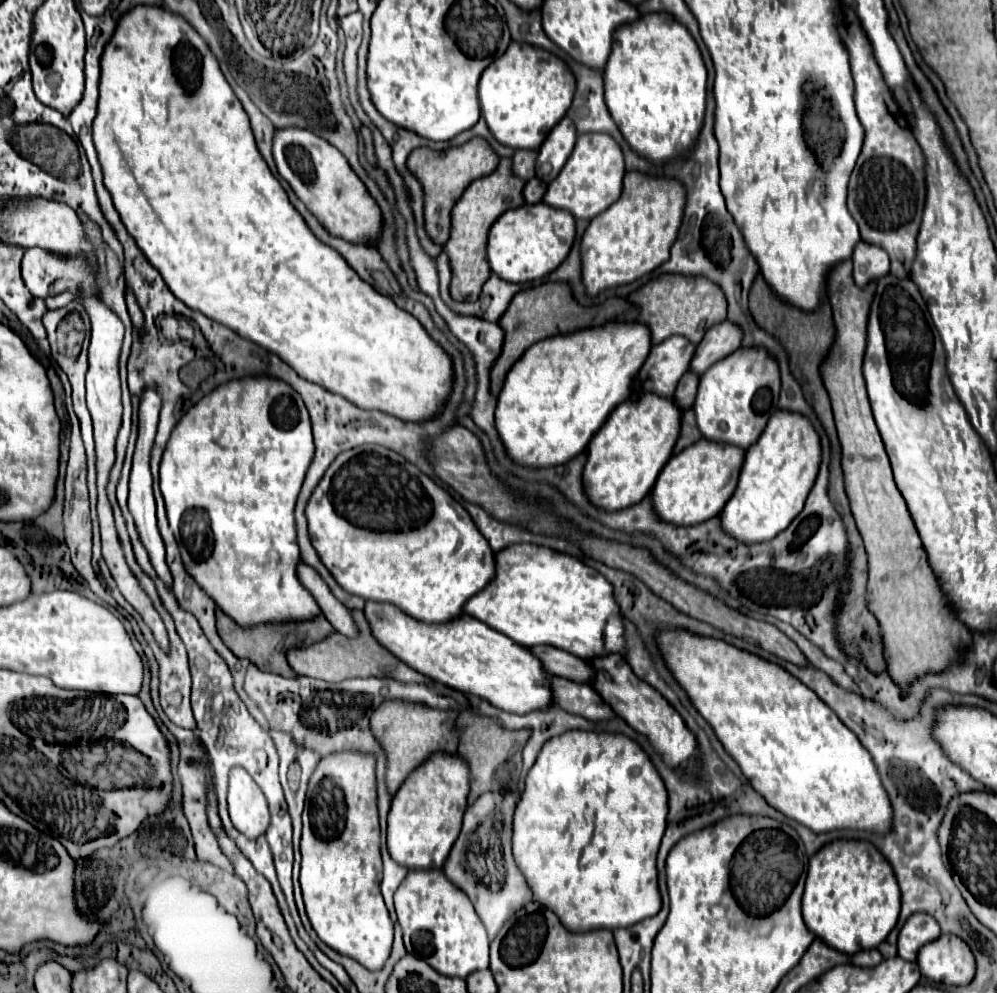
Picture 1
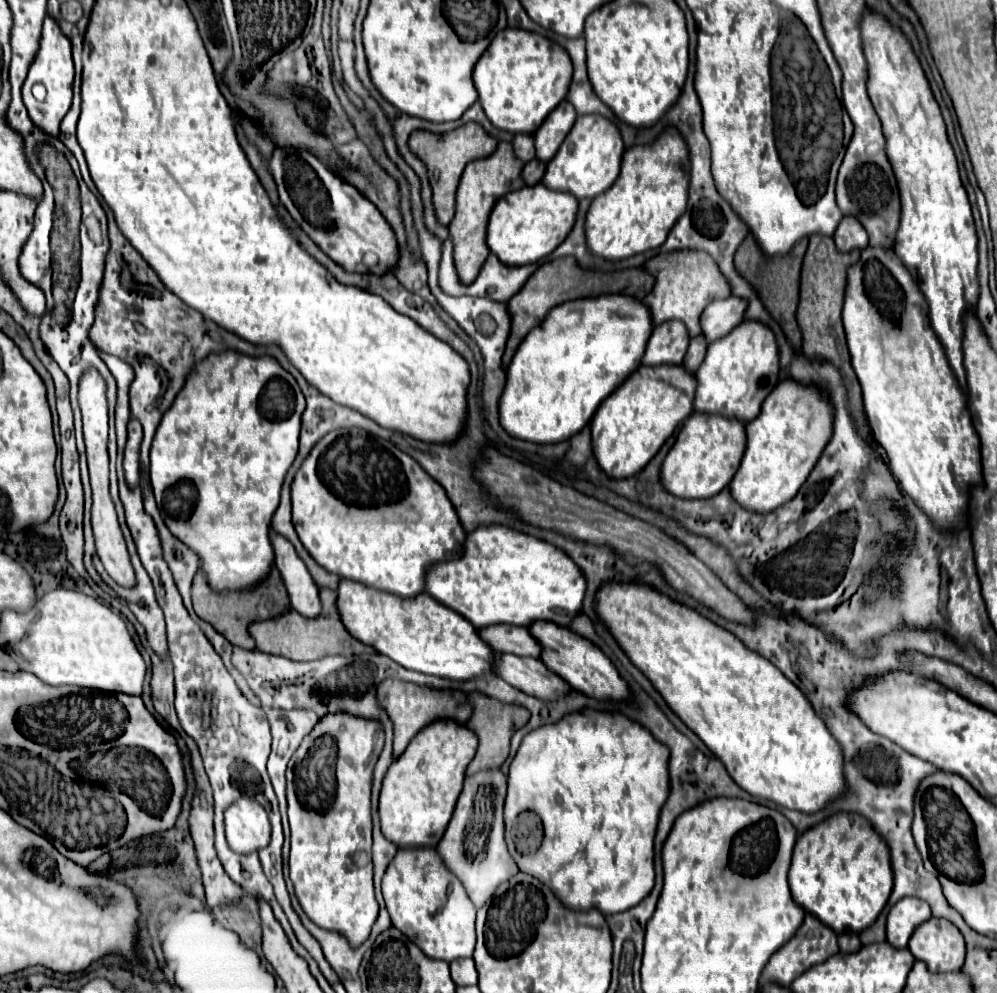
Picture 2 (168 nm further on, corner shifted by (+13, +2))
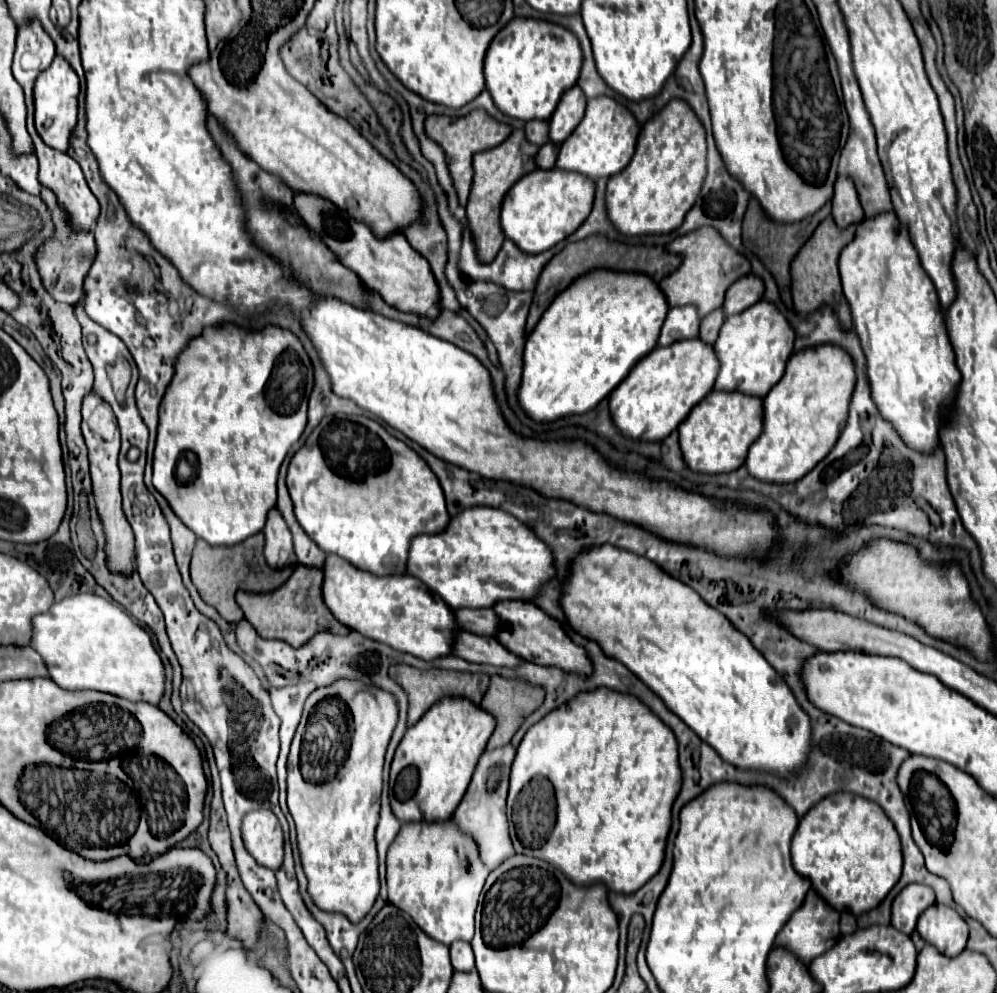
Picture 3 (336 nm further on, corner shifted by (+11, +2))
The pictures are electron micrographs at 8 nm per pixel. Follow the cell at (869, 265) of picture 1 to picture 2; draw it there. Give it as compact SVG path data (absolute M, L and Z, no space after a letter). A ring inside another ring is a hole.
M844 216L834 232L834 242L840 252L850 252L852 248L862 250L868 246L868 234L858 220L852 220L852 216Z

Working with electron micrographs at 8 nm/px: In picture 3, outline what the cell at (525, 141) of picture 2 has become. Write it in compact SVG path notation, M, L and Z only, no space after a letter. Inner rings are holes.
M530 120L530 122L526 122L524 132L526 132L526 140L530 140L530 144L542 146L548 140L548 122Z

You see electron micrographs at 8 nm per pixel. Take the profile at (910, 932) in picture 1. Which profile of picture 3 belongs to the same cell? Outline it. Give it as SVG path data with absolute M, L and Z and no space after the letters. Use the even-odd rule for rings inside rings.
M910 884L906 886L892 902L892 926L900 932L906 932L908 936L916 930L916 922L920 914L934 906L934 892L932 888Z

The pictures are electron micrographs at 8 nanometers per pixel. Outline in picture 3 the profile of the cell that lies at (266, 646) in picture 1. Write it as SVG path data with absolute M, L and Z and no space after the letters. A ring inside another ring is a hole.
M256 534L234 548L214 548L214 546L208 546L204 540L198 540L192 554L192 566L190 566L190 578L198 588L198 594L202 596L202 600L208 606L214 606L218 614L230 624L238 624L244 620L242 610L234 600L238 590L254 592L254 594L274 592L290 578L290 574L292 574L290 570L274 570L266 564L264 534Z

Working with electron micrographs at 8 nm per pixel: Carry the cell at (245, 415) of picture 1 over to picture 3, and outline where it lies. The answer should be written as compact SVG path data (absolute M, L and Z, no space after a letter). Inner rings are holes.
M230 324L222 326L222 328L206 328L204 336L198 340L192 340L188 344L186 352L182 352L182 356L178 356L174 380L170 382L170 388L166 390L166 396L162 400L164 408L160 408L160 422L158 422L154 448L154 488L168 500L170 508L182 520L182 524L186 528L190 528L200 540L208 542L210 546L234 546L234 544L240 544L242 540L262 532L262 528L266 524L266 514L276 506L278 470L280 470L288 450L292 448L292 444L298 442L300 434L306 428L306 410L308 410L306 390L310 394L312 384L314 384L312 364L304 352L302 344L298 342L298 338L292 332L280 330L274 326L268 326L262 332L246 332L246 330L230 326Z

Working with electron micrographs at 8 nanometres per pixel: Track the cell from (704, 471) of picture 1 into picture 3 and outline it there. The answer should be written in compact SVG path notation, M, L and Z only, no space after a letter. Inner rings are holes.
M710 392L678 426L684 464L698 474L734 472L744 464L746 452L758 438L758 432L762 432L762 400L738 396L736 392L718 392L718 396Z

